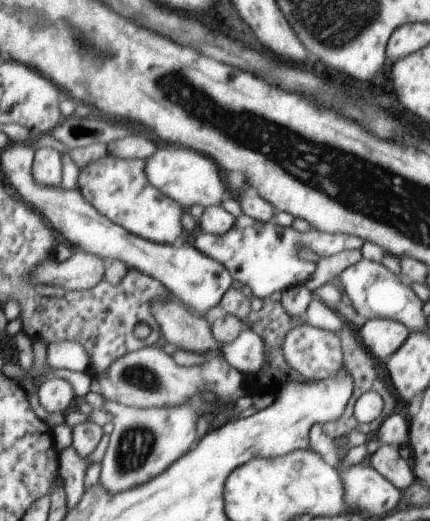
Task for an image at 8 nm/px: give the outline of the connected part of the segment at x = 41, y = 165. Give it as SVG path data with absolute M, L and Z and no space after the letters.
M44 147L37 151L33 171L37 183L42 186L46 188L64 187L65 155L54 147Z

